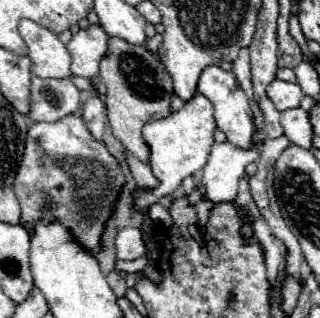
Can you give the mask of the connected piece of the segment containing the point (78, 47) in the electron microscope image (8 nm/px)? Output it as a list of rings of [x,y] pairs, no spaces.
[[[89,25],[89,29],[73,35],[73,39],[67,43],[73,59],[73,75],[81,75],[87,79],[95,77],[99,73],[99,61],[107,53],[107,41],[109,35],[101,29],[101,25]]]

